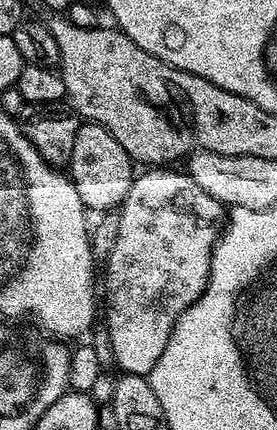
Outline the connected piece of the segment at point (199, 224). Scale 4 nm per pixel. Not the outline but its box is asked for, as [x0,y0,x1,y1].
[103,169,227,376]

